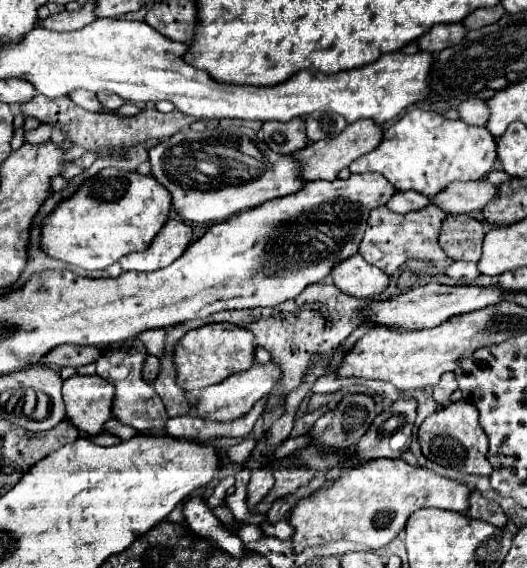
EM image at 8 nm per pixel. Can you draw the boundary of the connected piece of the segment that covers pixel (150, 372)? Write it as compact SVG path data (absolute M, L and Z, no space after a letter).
M149 356L145 362L145 368L143 368L143 378L153 380L153 378L157 378L157 374L159 374L159 358Z

